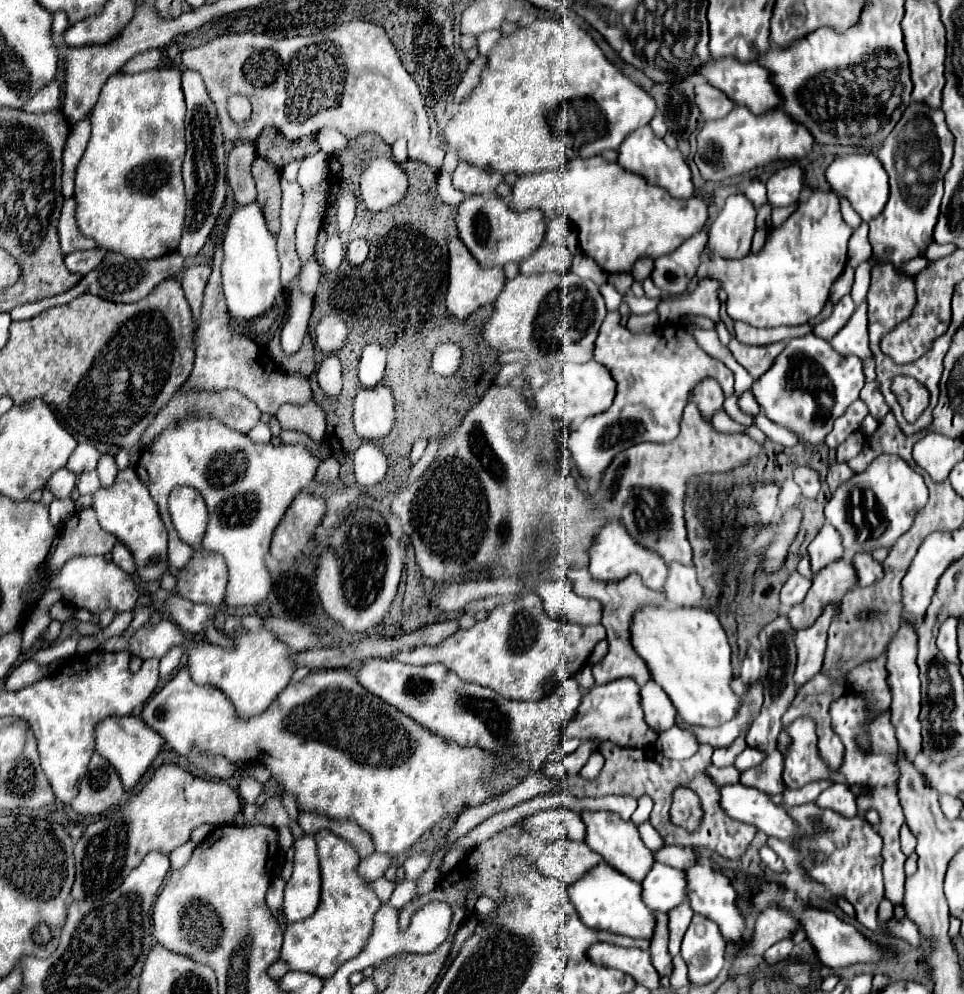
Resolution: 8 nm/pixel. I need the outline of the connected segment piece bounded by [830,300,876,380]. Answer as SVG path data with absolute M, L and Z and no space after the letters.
M866 300L856 308L848 324L830 340L830 344L834 346L834 350L838 350L844 356L848 354L858 356L864 362L866 380L876 378L874 354L868 348L868 302Z

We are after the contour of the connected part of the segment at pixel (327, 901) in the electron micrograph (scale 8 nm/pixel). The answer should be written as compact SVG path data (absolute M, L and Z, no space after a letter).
M318 832L314 838L322 872L320 904L310 918L286 926L280 958L290 964L290 970L330 978L346 960L360 954L370 936L372 916L376 914L380 900L376 898L372 884L358 874L358 854L342 842L342 838L330 832Z

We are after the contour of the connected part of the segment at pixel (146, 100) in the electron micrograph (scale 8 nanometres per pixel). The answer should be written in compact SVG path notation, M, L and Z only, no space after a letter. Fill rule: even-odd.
M158 68L154 72L138 74L118 72L106 80L90 116L92 136L82 160L78 162L74 186L78 230L96 240L100 248L120 252L132 260L150 260L176 250L186 212L182 184L182 160L186 152L184 116L186 104L180 88L180 70L176 68ZM146 182L166 184L152 184L146 194Z

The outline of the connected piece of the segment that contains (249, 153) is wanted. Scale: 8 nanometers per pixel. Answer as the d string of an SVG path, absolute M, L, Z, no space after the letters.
M238 144L228 154L228 184L234 190L236 202L246 204L256 198L254 186L252 186L252 162L256 158L256 150L252 144Z

